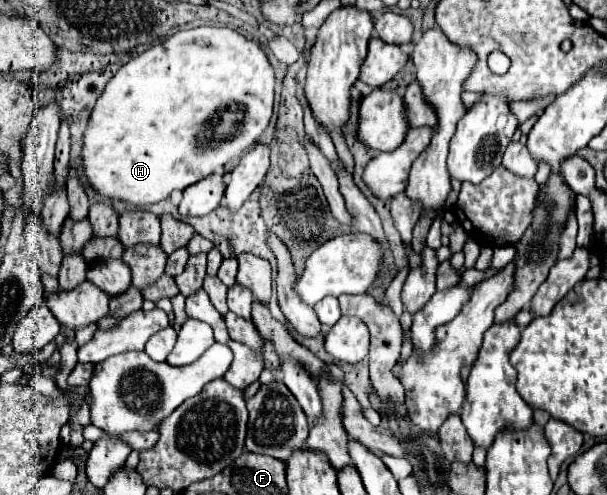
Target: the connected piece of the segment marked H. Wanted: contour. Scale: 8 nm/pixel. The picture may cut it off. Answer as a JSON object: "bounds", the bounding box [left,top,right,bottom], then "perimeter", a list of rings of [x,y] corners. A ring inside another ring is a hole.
{"bounds":[82,26,274,208],"perimeter":[[[200,26],[172,34],[126,62],[98,98],[84,132],[82,150],[82,164],[90,184],[106,198],[118,198],[146,208],[148,204],[168,198],[172,190],[184,190],[208,174],[222,170],[228,160],[236,154],[244,154],[244,150],[256,144],[268,126],[274,108],[274,80],[272,64],[262,46],[236,30]],[[232,104],[244,110],[244,120],[236,138],[220,140],[218,144],[208,140],[206,128],[212,124],[212,118]]]}

